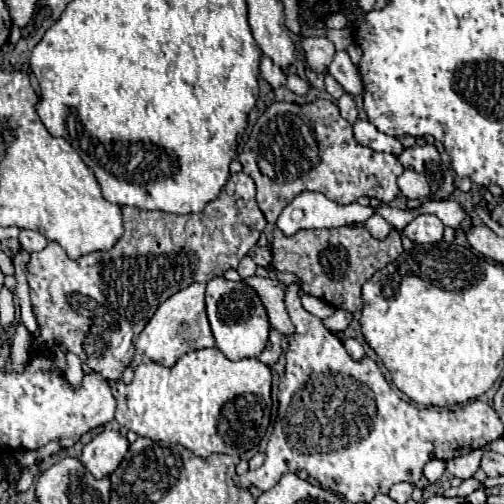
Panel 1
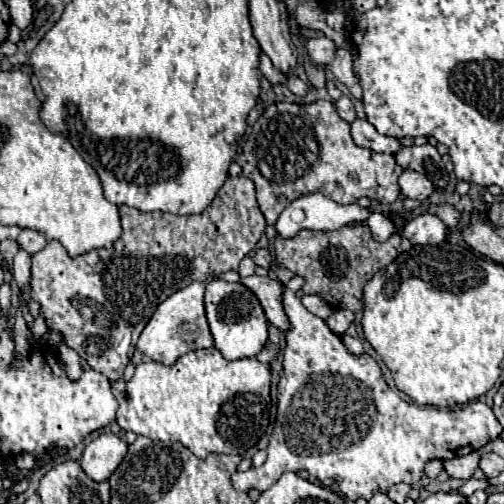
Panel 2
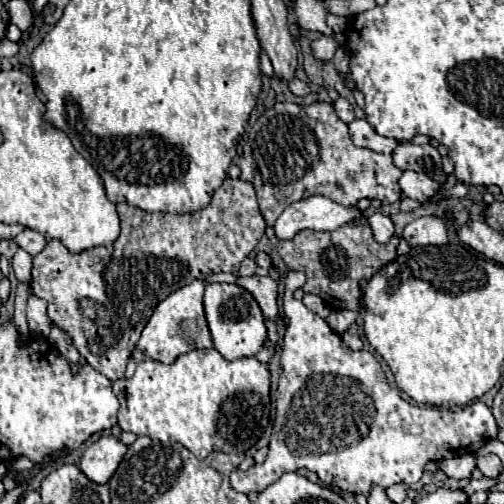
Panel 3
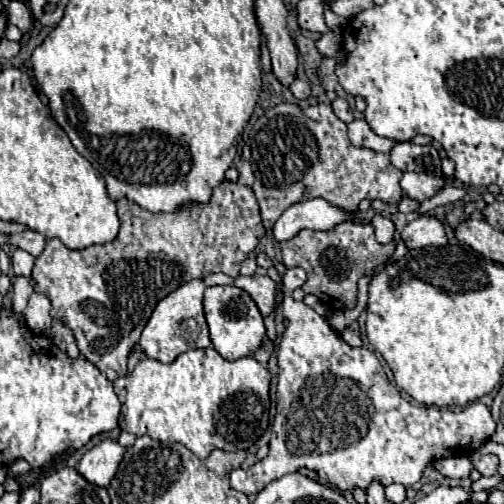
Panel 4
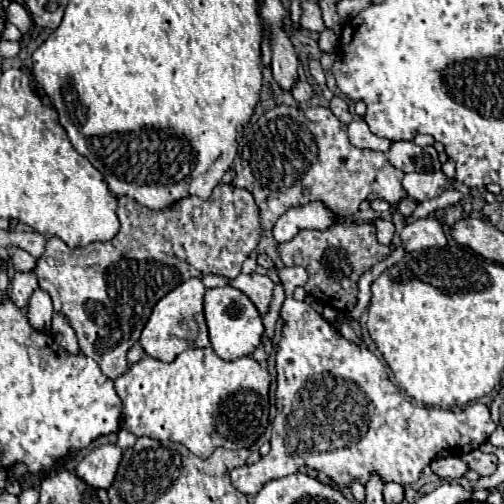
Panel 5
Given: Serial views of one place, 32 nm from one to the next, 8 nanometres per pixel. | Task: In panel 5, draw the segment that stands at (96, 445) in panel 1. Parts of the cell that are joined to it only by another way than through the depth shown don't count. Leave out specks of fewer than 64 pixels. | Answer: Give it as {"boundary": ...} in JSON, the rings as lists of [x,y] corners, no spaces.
{"boundary":[[[106,444],[106,446],[100,446],[100,448],[92,450],[74,468],[74,472],[88,486],[108,490],[110,484],[112,484],[112,480],[114,480],[114,476],[116,476],[116,468],[118,468],[120,460],[122,460],[122,450],[118,446]]]}

